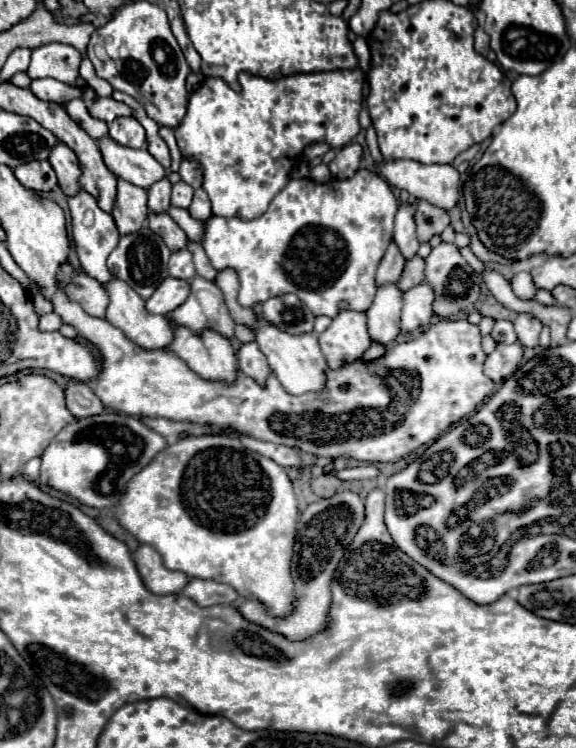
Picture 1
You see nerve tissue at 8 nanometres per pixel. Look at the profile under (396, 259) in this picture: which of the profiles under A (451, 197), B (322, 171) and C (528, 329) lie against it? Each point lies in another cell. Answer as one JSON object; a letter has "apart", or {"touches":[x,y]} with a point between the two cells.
{"A":"apart","B":"apart","C":"apart"}

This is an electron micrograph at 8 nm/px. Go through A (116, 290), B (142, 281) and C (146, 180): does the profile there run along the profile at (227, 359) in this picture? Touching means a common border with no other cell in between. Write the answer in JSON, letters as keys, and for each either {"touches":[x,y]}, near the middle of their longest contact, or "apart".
{"A":{"touches":[172,332]},"B":"apart","C":"apart"}

